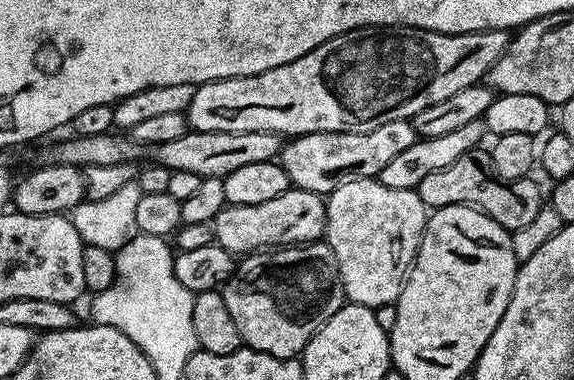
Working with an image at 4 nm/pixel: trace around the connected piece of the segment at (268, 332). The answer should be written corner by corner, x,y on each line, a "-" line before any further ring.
296,243
292,247
279,247
269,253
251,253
245,256
242,268
240,266
221,284
220,290
224,297
224,305
228,305
228,313
232,313
232,321
236,321
236,329
240,329
240,337
245,346
251,347
254,351
268,353
272,357
281,359
296,359
302,354
302,350
308,345
308,341
320,328
326,324
328,317
332,317
347,302
346,294
340,281
340,269
336,265
336,257
332,249
325,243

